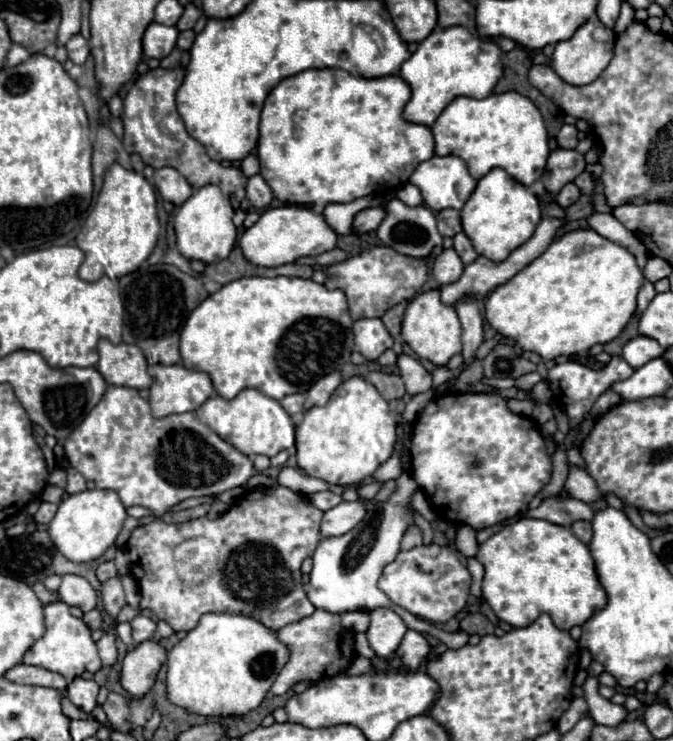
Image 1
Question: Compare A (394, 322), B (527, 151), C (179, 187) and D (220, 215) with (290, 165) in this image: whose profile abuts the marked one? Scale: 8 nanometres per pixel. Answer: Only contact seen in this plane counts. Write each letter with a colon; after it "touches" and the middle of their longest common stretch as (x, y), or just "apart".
A: apart
B: touches (433, 140)
C: apart
D: apart

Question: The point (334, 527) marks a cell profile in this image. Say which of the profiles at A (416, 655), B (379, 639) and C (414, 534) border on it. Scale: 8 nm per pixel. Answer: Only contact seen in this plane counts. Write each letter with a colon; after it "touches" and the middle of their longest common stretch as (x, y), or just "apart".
A: apart
B: apart
C: apart

